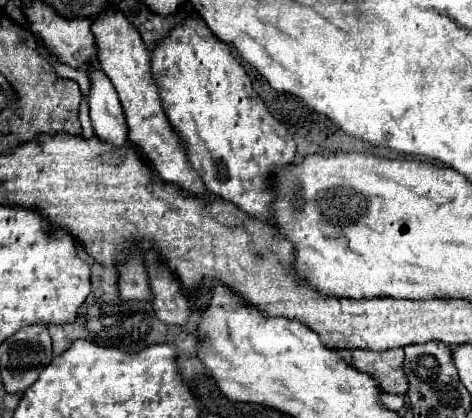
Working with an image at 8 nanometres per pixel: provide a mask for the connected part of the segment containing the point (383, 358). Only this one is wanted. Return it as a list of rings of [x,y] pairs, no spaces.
[[[354,349],[352,351],[352,367],[374,377],[384,393],[406,393],[406,377],[402,375],[402,359],[404,351],[366,351]]]

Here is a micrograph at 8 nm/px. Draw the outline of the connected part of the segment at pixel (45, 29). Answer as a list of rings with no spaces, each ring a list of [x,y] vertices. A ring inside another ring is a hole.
[[[32,1],[28,7],[24,5],[24,13],[30,21],[30,29],[42,39],[42,43],[66,65],[82,69],[96,59],[96,43],[90,31],[92,19],[64,19],[44,1]]]

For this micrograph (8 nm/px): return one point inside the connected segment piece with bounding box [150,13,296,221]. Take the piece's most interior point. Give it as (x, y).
(231, 139)

